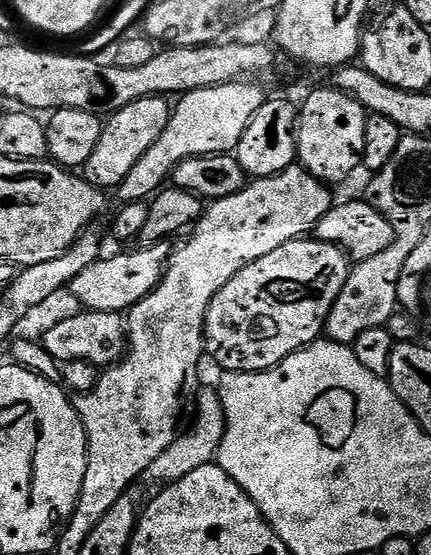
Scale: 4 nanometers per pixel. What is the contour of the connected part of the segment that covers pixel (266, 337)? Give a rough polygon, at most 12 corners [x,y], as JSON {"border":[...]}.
{"border":[[317,237],[208,305],[205,354],[266,371],[317,343],[350,256]]}

